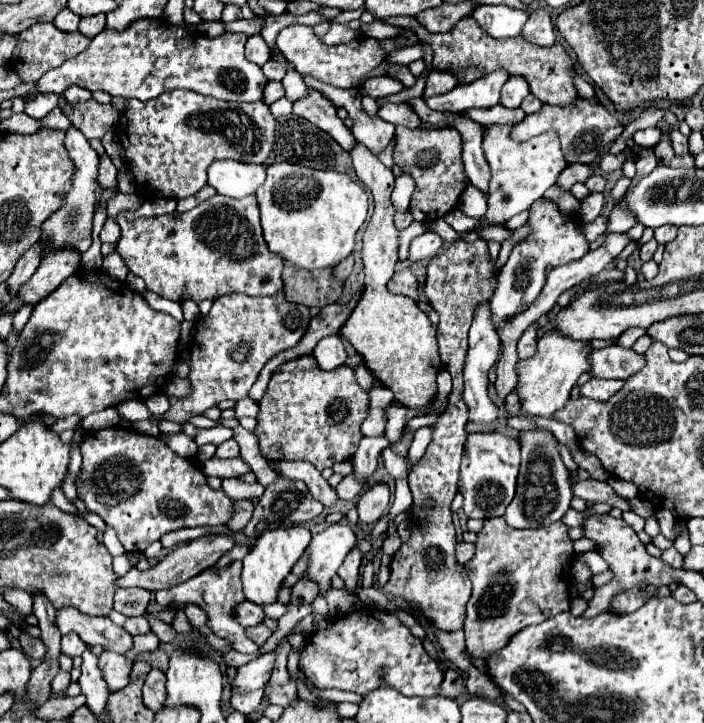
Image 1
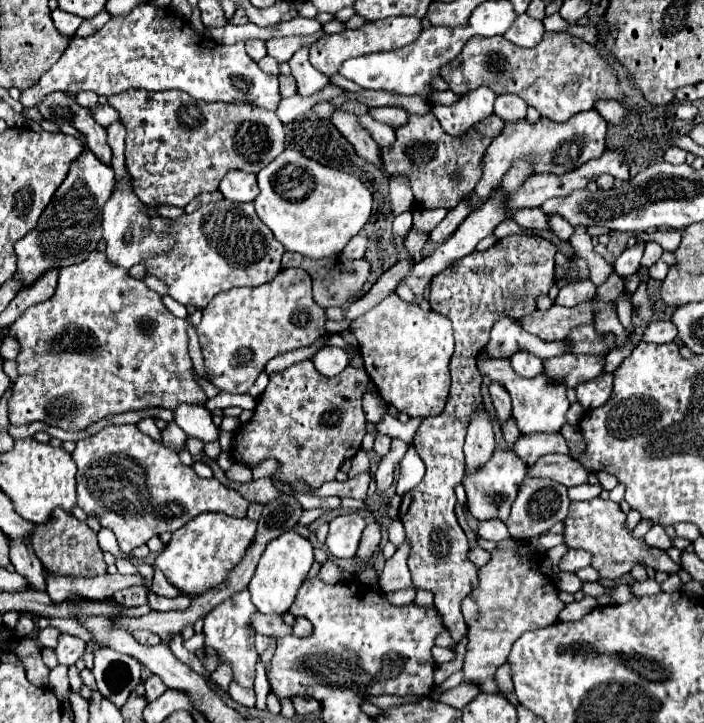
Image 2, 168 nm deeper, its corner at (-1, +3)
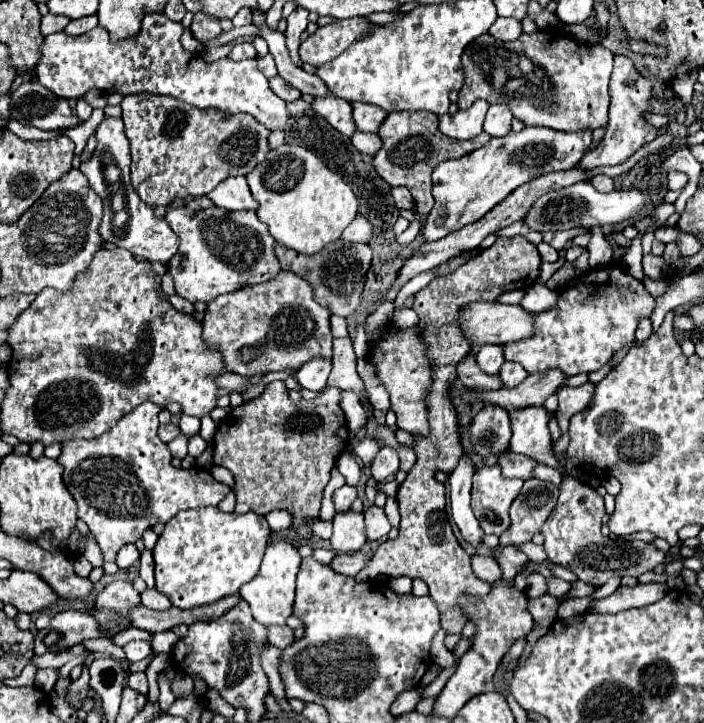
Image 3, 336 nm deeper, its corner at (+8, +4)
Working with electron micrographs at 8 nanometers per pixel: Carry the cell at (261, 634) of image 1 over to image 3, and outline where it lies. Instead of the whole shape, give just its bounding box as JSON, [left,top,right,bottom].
[260,645,284,697]

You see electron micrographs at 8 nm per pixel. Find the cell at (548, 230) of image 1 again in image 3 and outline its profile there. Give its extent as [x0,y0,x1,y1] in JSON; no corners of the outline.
[476,345,504,373]

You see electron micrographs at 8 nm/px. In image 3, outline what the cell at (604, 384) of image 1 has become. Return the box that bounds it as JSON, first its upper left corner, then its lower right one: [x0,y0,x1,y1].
[556,383,596,433]

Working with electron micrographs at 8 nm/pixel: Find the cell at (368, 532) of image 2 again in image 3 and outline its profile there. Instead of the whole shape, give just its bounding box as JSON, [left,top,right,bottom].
[364,507,390,541]

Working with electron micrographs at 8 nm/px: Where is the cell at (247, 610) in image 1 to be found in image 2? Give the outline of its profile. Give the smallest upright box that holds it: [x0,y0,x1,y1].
[253,612,291,638]

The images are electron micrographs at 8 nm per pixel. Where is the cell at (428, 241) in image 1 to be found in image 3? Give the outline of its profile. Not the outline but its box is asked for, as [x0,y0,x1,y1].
[422,127,592,241]

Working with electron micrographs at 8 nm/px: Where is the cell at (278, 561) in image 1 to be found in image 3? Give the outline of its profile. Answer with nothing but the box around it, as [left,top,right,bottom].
[240,539,302,625]

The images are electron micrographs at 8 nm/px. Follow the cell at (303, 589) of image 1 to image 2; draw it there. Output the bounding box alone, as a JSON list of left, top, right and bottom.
[319,560,343,584]

